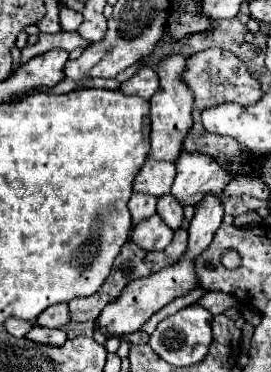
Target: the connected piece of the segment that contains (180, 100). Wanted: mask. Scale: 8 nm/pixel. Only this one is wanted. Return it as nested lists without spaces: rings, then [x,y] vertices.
[[[169,55],[157,65],[159,75],[159,91],[149,99],[151,105],[151,153],[149,157],[159,161],[175,161],[183,149],[183,137],[187,135],[189,127],[193,125],[191,107],[193,107],[193,93],[183,81],[185,73],[185,57]]]

